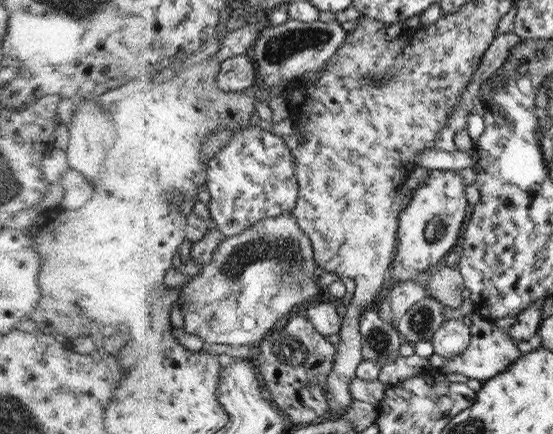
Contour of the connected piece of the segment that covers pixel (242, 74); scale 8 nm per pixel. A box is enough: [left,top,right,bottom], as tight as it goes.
[218,54,257,93]

